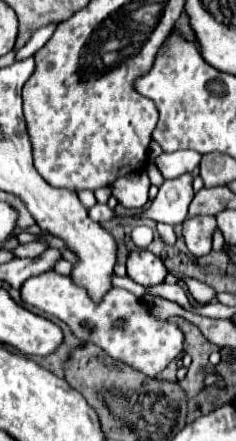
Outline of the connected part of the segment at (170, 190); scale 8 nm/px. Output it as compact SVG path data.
M199 166L192 173L182 174L176 180L164 180L158 190L158 196L152 200L152 206L141 214L133 216L134 219L148 218L154 222L164 224L182 224L188 212L188 206L194 198L192 180L199 175Z

